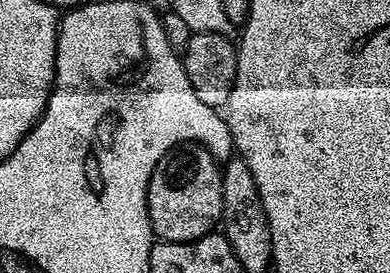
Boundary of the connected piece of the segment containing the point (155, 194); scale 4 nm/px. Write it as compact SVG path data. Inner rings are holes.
M183 143L167 150L152 173L146 198L150 227L161 242L187 243L211 234L219 226L223 218L222 170L200 143Z

